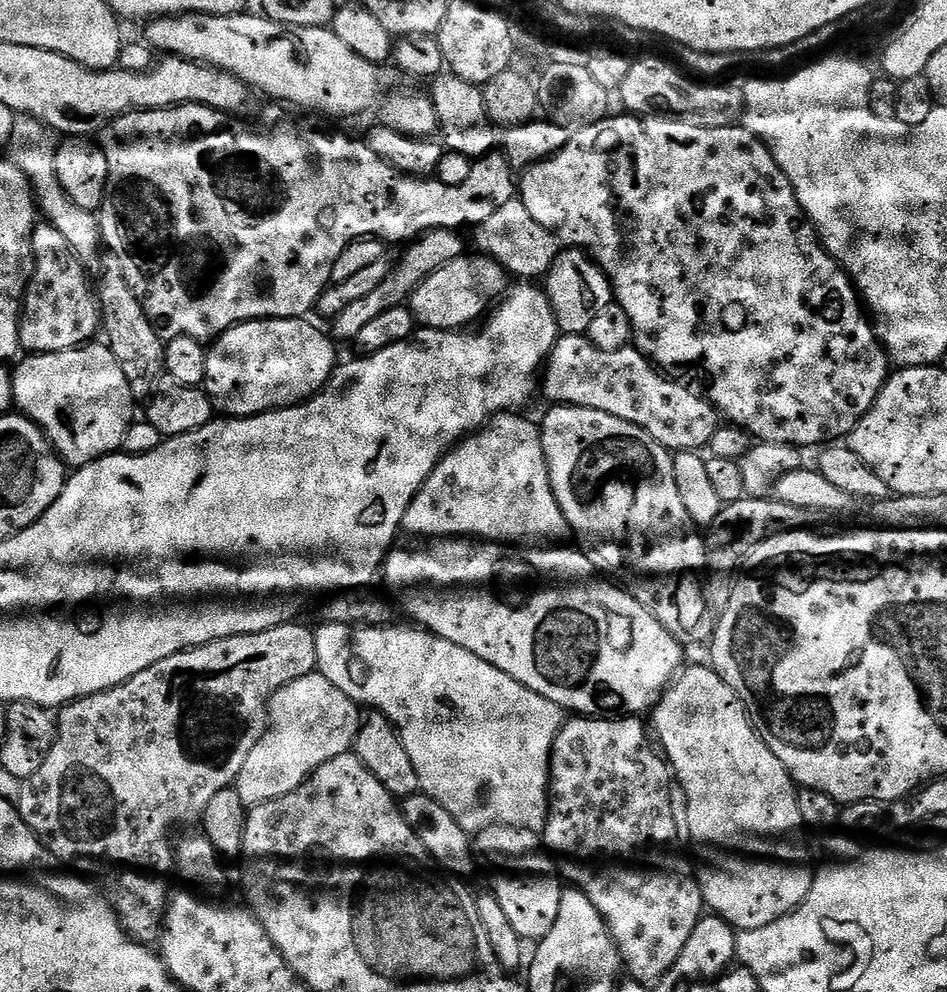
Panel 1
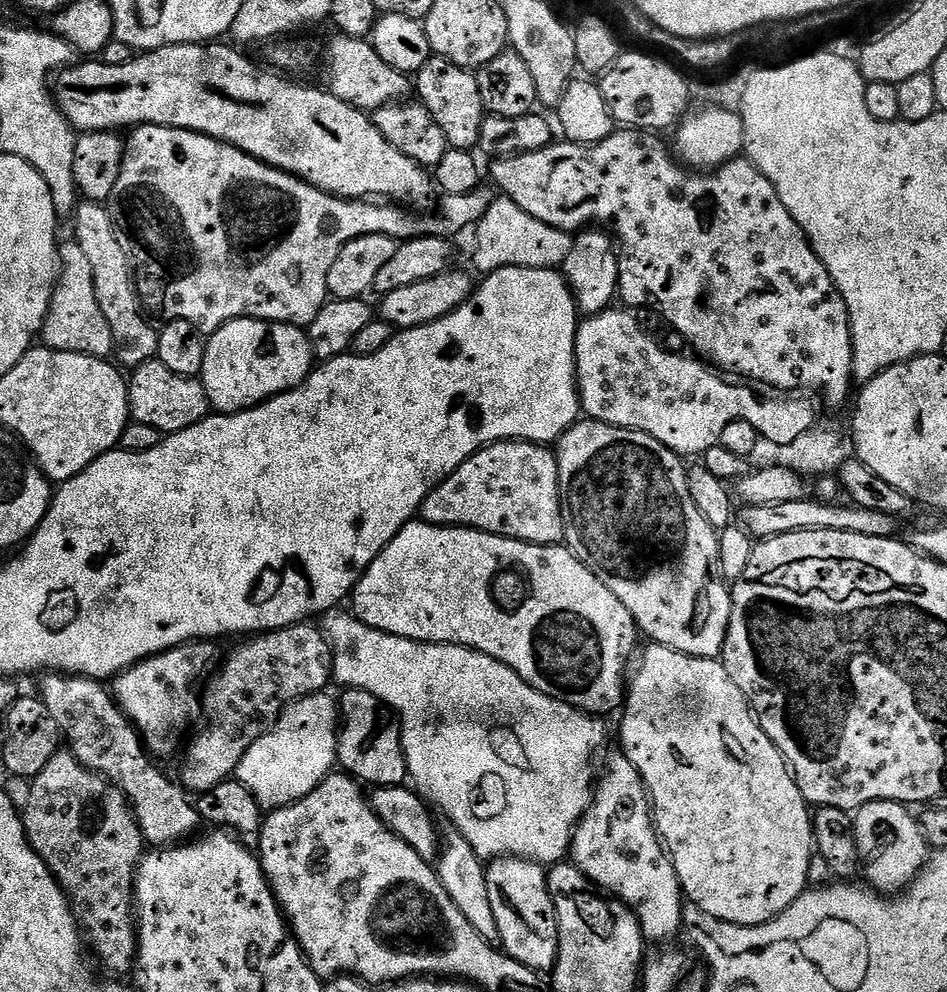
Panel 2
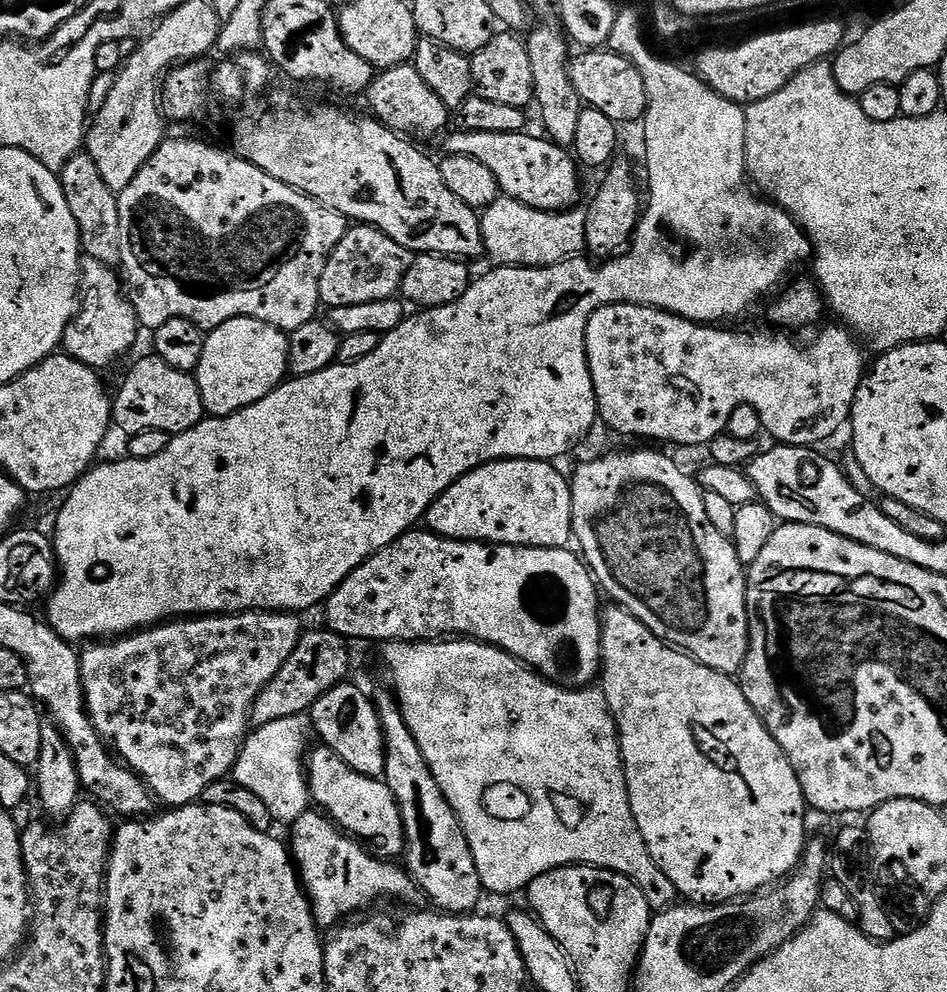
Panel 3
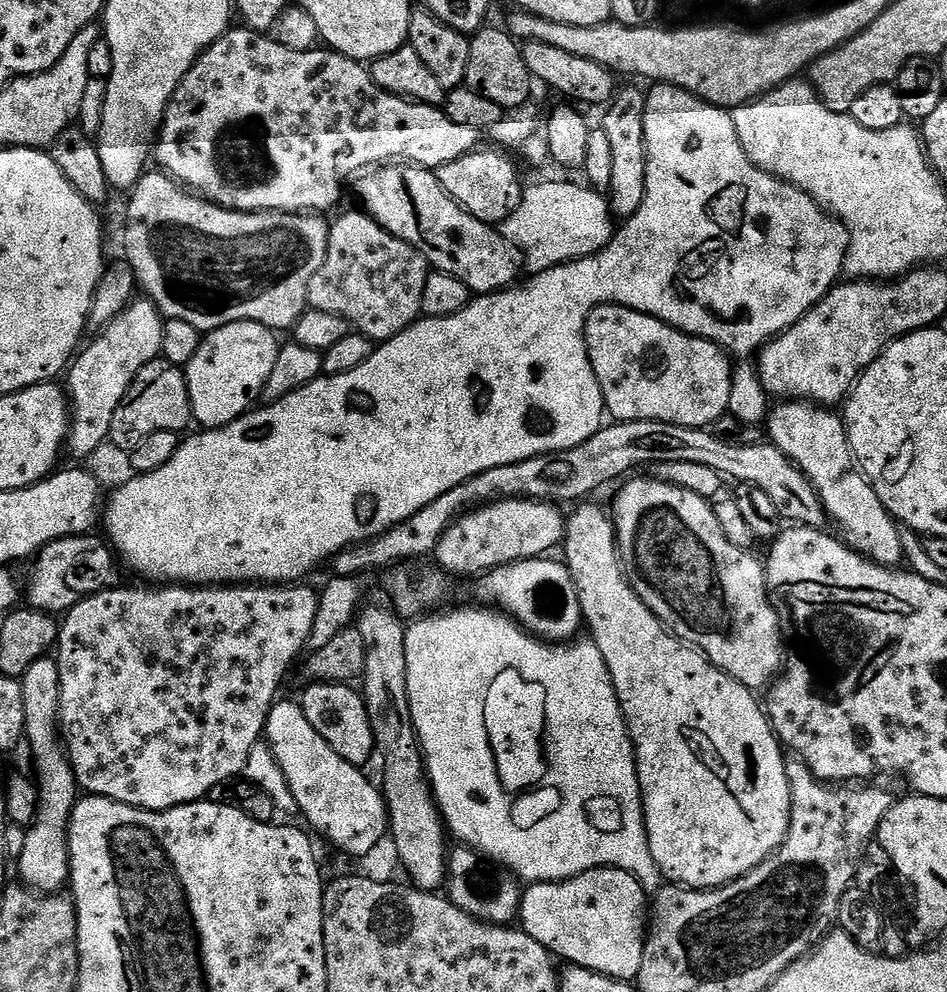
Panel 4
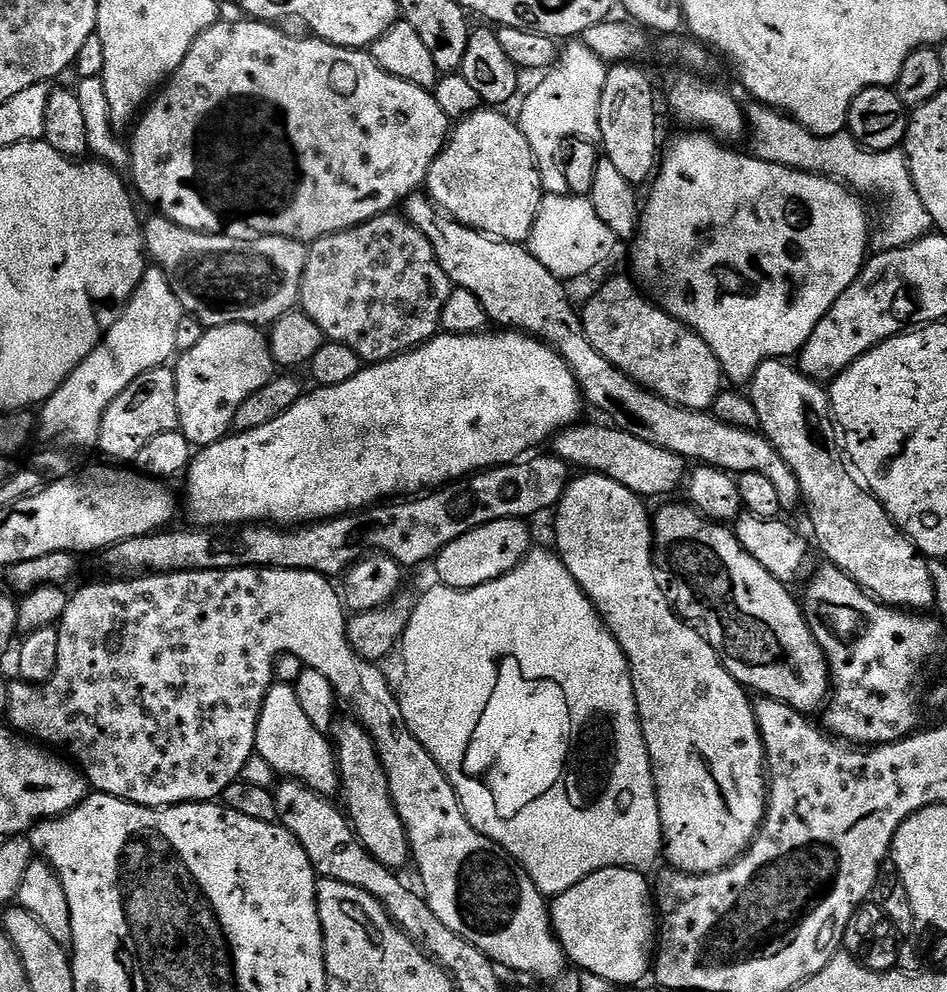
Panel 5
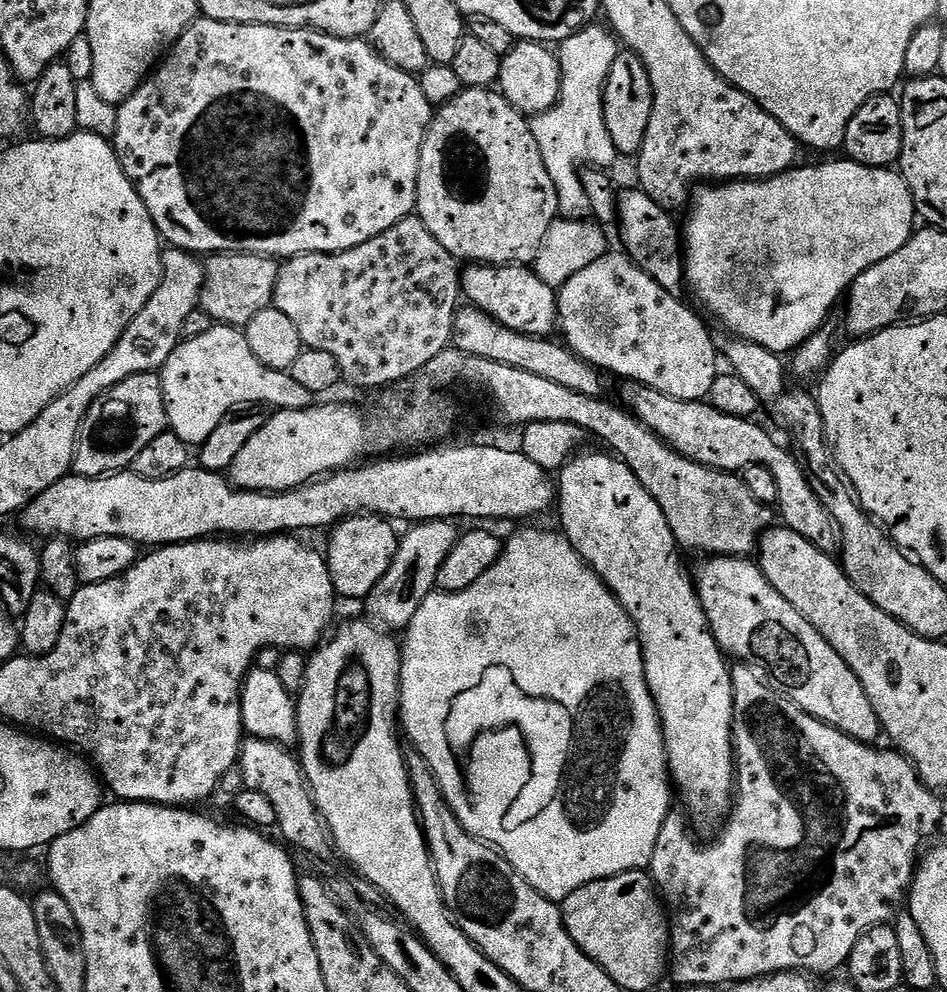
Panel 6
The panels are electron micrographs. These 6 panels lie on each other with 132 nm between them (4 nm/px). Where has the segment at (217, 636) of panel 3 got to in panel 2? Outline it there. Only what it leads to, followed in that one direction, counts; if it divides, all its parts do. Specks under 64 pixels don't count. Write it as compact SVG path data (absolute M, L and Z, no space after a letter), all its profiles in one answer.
M193 640L180 644L177 648L141 660L111 681L113 700L132 721L132 727L139 732L141 741L153 757L174 755L180 748L180 739L189 735L192 715L198 712L198 696L192 691L200 679L203 681L211 677L217 667L222 652L216 646L211 640Z

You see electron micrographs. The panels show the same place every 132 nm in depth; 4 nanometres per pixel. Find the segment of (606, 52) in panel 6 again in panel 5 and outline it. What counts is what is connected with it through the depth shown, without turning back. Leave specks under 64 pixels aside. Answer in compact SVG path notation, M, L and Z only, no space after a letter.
M572 42L568 49L559 53L556 63L539 77L540 81L528 92L524 105L520 108L518 123L526 142L530 142L530 150L536 159L540 171L540 184L550 196L569 195L566 186L566 174L558 157L562 145L569 140L599 141L600 138L600 103L602 102L602 86L606 86L606 74L609 65L594 54L583 42Z

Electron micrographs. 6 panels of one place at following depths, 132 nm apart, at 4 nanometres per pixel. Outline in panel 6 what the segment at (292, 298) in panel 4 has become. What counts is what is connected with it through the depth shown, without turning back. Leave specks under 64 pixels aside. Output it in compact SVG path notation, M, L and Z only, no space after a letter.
M248 252L212 254L203 261L204 285L199 307L213 322L243 326L262 310L273 307L280 264L271 256L251 256Z

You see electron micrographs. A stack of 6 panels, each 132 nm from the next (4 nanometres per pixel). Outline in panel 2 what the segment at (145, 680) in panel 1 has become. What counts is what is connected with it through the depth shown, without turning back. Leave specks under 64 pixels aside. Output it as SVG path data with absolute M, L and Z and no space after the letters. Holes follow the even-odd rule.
M305 622L303 624L291 624L289 628L278 628L274 632L265 632L257 635L249 644L240 644L232 653L223 657L222 663L213 671L210 679L207 681L208 689L205 690L204 696L202 692L202 716L208 719L208 725L197 734L196 737L191 737L192 745L188 748L188 761L184 764L184 780L182 784L189 793L199 794L202 792L209 792L214 790L214 786L218 786L222 781L229 779L235 773L236 768L242 762L242 758L246 754L246 750L250 750L250 746L254 746L254 742L259 738L261 732L267 732L269 728L275 724L277 718L283 714L285 708L289 704L294 703L296 700L300 700L303 696L315 696L323 693L324 688L333 679L332 675L332 645L327 636L324 635L323 631L319 627L311 628L311 623ZM58 750L54 758L46 762L44 769L31 777L30 802L26 802L22 809L22 819L32 849L39 854L42 862L46 862L52 877L68 895L72 913L91 951L100 955L106 971L131 973L138 943L138 925L134 915L136 869L146 855L146 845L136 825L132 805L124 797L123 790L106 777L91 772L71 751Z

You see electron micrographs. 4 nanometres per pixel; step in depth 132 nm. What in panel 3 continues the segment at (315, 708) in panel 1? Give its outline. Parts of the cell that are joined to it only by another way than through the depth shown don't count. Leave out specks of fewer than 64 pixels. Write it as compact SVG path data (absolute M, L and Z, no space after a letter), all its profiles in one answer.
M308 714L261 724L249 731L240 757L232 767L231 779L246 786L246 790L251 790L264 803L266 810L270 810L277 825L290 826L310 810L306 757L313 743L312 738L314 740L314 727Z

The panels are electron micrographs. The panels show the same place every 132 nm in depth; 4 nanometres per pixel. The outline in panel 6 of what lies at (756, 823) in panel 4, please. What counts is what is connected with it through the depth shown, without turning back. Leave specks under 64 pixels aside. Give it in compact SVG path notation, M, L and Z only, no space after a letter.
M581 451L572 457L558 473L558 508L560 504L560 524L563 535L578 550L578 554L587 562L588 567L594 569L604 581L605 586L612 591L612 595L618 598L618 602L626 610L626 614L634 622L636 635L640 637L640 649L644 655L644 669L646 670L646 682L652 695L652 701L656 704L656 713L660 715L660 726L664 729L664 753L668 756L668 771L670 780L678 789L678 796L684 799L683 807L689 813L701 816L704 820L716 820L727 817L734 804L734 753L732 750L732 714L734 712L734 694L732 693L732 673L729 661L725 653L721 652L720 645L712 636L712 626L708 623L706 614L702 610L702 602L696 593L696 585L690 572L684 569L684 564L680 561L681 549L676 543L674 534L666 522L666 514L650 498L648 491L638 482L638 478L626 466L624 461L607 451L600 452Z

